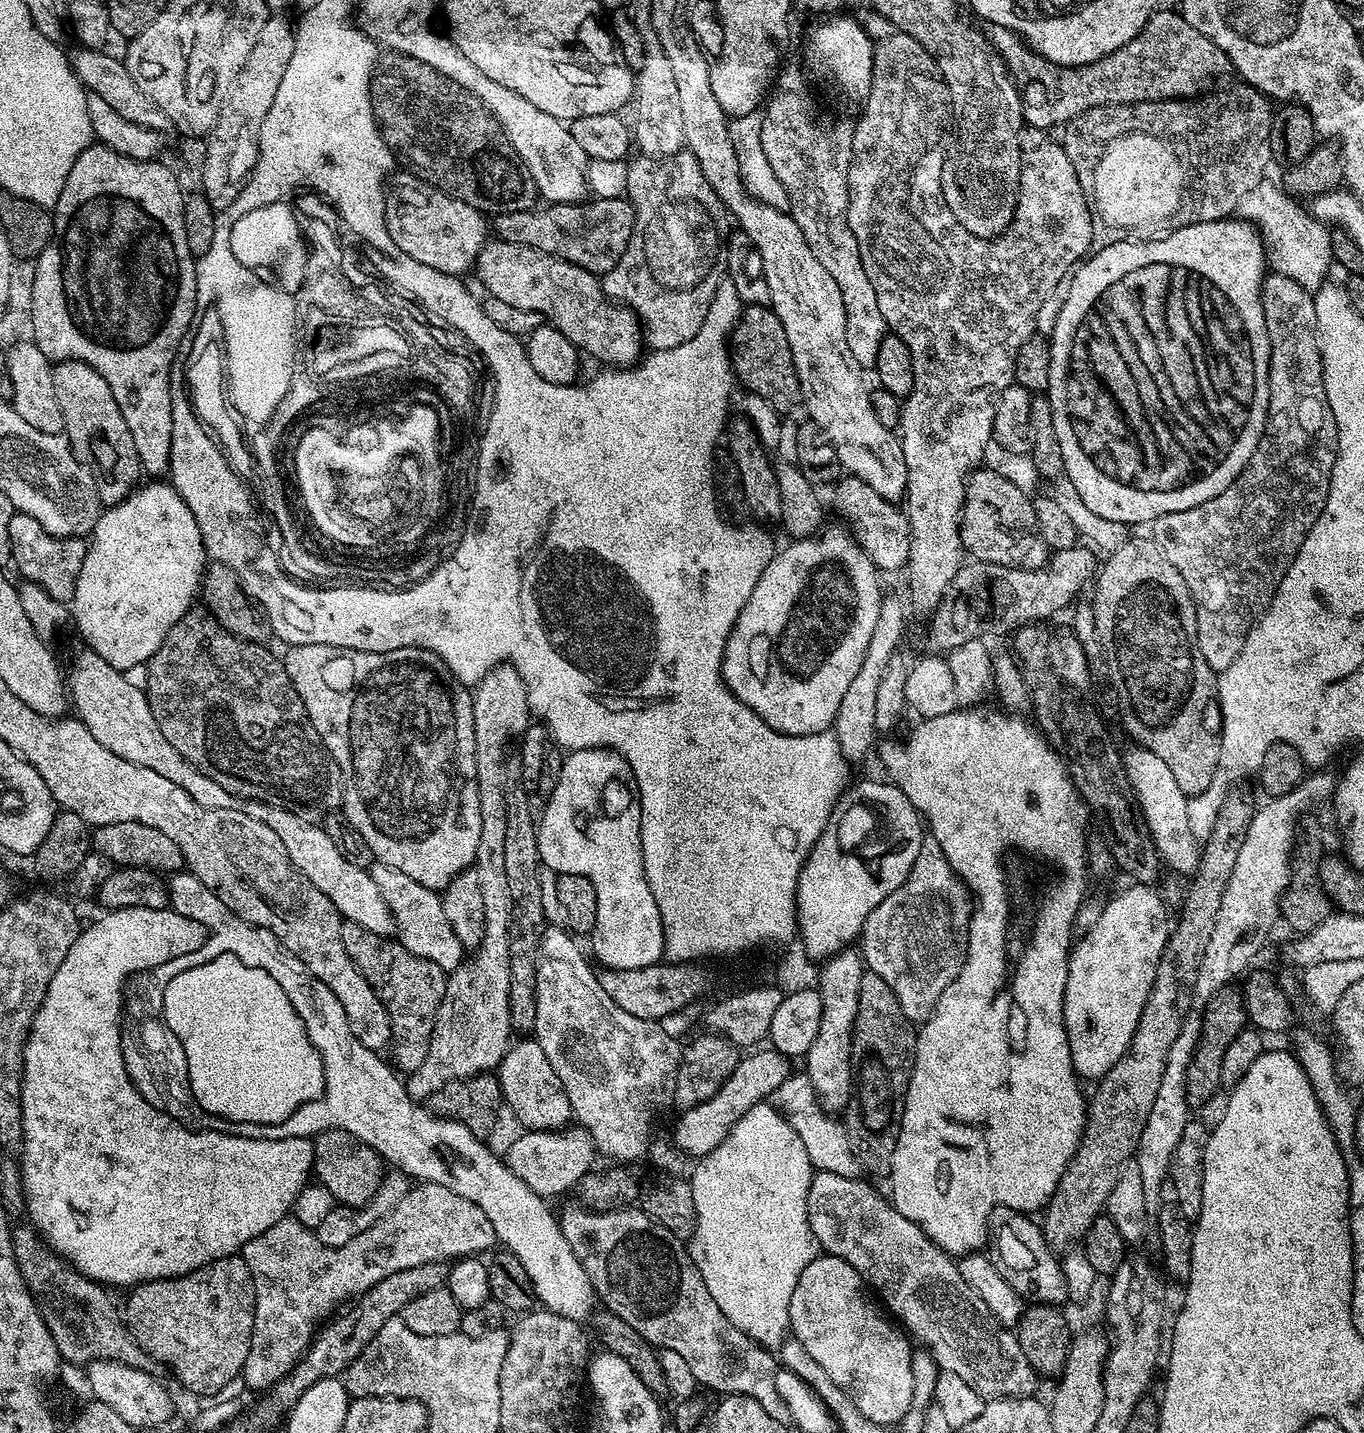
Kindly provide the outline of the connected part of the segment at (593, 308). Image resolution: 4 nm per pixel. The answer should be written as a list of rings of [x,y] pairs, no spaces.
[[[495,238],[489,239],[485,243],[484,247],[480,249],[479,254],[476,255],[476,263],[474,265],[474,273],[478,279],[484,283],[484,292],[487,295],[493,296],[494,298],[502,298],[502,302],[507,302],[509,306],[518,306],[518,310],[534,310],[541,318],[543,318],[551,327],[556,328],[562,334],[566,334],[566,338],[570,338],[570,342],[573,346],[581,353],[593,356],[596,360],[601,360],[604,366],[632,366],[641,359],[642,353],[640,354],[640,338],[642,342],[642,336],[636,333],[636,320],[638,324],[637,313],[633,311],[631,307],[625,306],[620,302],[613,302],[606,295],[604,285],[601,277],[594,272],[587,272],[582,266],[572,264],[569,260],[564,260],[560,256],[551,256],[548,252],[538,250],[534,246],[528,246],[526,244],[519,244],[518,242],[508,242],[506,240],[498,240]]]

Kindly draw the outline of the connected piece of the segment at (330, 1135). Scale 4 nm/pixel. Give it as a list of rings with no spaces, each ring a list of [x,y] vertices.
[[[344,1128],[326,1129],[314,1136],[312,1141],[313,1173],[317,1181],[330,1190],[333,1199],[351,1208],[360,1208],[368,1203],[384,1175],[384,1161],[377,1152]]]

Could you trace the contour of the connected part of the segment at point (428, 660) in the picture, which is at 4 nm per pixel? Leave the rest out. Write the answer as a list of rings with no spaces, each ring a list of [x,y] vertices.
[[[294,644],[287,651],[288,653],[283,653],[282,656],[286,674],[290,674],[290,682],[294,690],[298,690],[298,698],[302,698],[306,706],[306,714],[312,720],[312,727],[322,737],[322,743],[329,756],[336,759],[336,765],[340,768],[340,776],[344,780],[342,813],[344,812],[345,818],[348,819],[347,827],[362,834],[362,838],[370,842],[370,850],[379,863],[394,866],[394,870],[402,870],[402,874],[414,878],[414,882],[427,888],[447,888],[460,872],[473,867],[482,831],[478,782],[475,778],[473,693],[457,681],[433,652],[425,648],[403,648],[393,652],[359,652],[325,644]]]

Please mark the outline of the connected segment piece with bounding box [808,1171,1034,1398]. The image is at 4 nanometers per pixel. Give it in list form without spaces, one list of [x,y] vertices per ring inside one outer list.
[[[817,1171],[815,1175],[813,1175],[812,1186],[808,1191],[808,1220],[811,1223],[812,1232],[816,1235],[819,1247],[829,1256],[837,1256],[846,1262],[850,1262],[850,1266],[854,1266],[854,1270],[860,1272],[860,1277],[864,1279],[865,1284],[867,1284],[869,1289],[882,1301],[883,1307],[887,1309],[913,1337],[916,1335],[918,1339],[925,1340],[926,1343],[930,1344],[928,1346],[930,1347],[933,1359],[943,1371],[945,1368],[945,1373],[951,1374],[957,1381],[967,1384],[969,1388],[972,1388],[983,1398],[1003,1398],[1005,1396],[1019,1396],[1027,1393],[1029,1391],[1028,1383],[1031,1382],[1032,1378],[1034,1379],[1034,1371],[1030,1366],[1030,1362],[1026,1360],[1026,1355],[1023,1354],[1022,1348],[1016,1340],[1015,1331],[1009,1330],[1005,1325],[996,1321],[994,1314],[990,1310],[990,1306],[986,1306],[986,1302],[982,1302],[980,1295],[968,1285],[966,1278],[962,1278],[959,1263],[957,1263],[949,1253],[943,1252],[914,1222],[902,1218],[902,1214],[898,1214],[898,1210],[892,1207],[891,1203],[889,1203],[885,1197],[883,1200],[878,1193],[872,1192],[871,1186],[868,1185],[866,1181],[867,1179],[864,1178],[851,1180],[842,1174],[830,1174],[829,1172],[821,1171]]]

